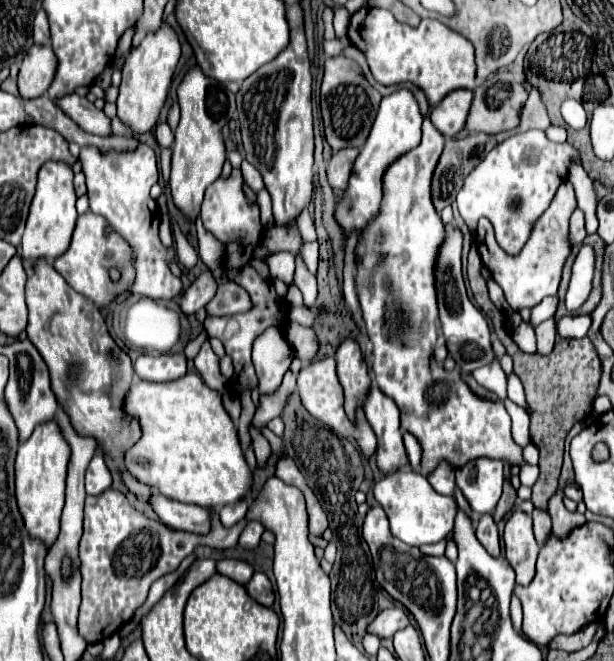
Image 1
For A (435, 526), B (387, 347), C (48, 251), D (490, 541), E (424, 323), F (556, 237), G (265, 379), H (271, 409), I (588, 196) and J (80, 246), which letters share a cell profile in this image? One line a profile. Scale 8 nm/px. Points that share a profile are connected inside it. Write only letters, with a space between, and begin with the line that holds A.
A
B E
C
D
F
G
H
I
J

